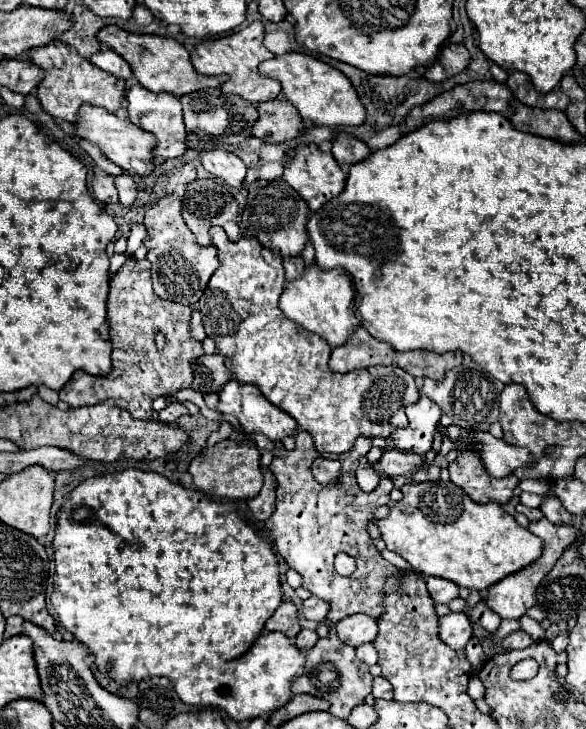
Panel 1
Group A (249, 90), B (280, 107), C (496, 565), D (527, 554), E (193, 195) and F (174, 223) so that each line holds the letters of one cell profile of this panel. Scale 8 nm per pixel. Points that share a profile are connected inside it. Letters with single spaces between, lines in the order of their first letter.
A
B
C D
E
F

